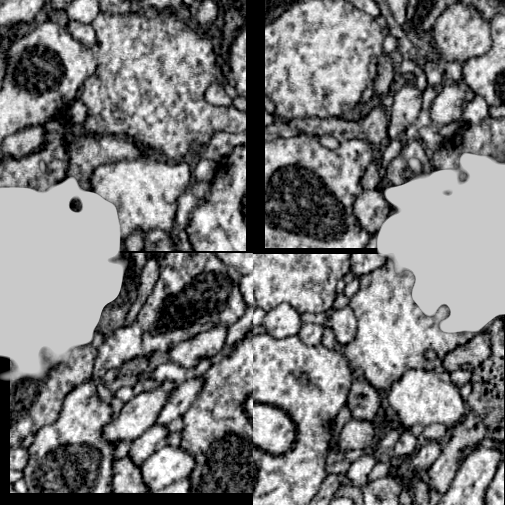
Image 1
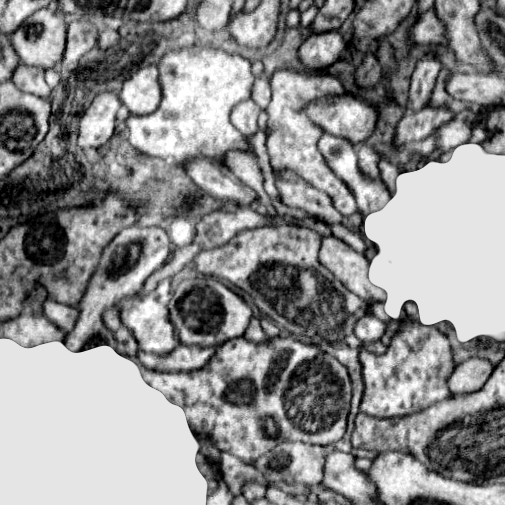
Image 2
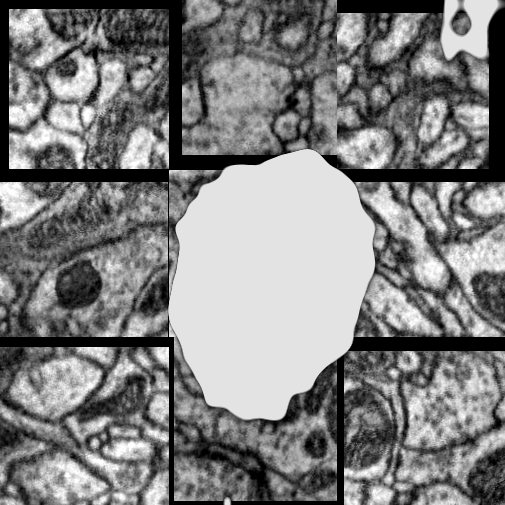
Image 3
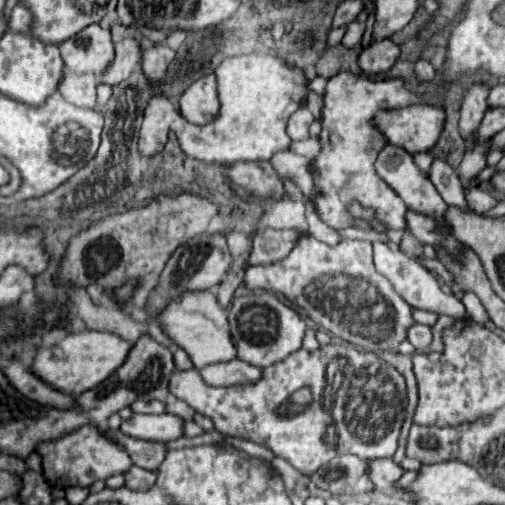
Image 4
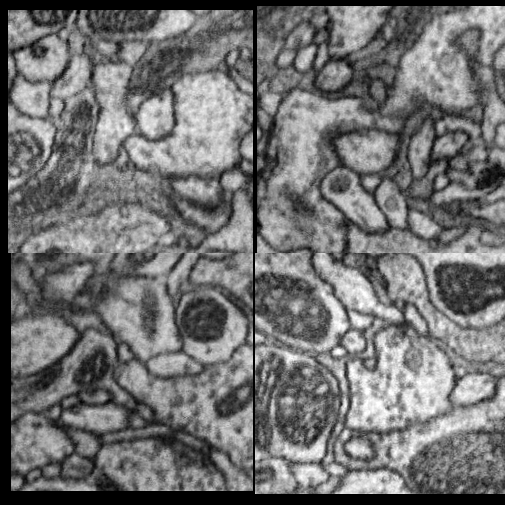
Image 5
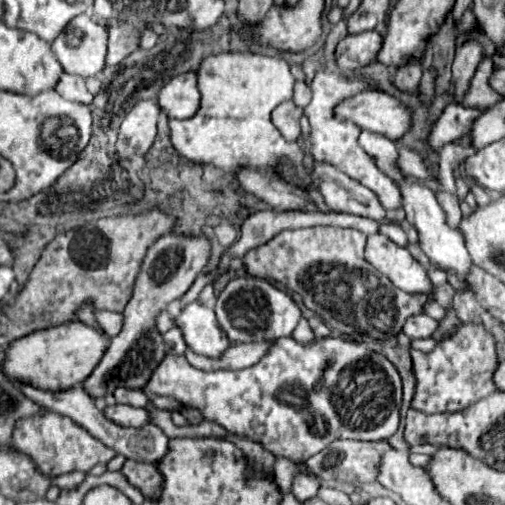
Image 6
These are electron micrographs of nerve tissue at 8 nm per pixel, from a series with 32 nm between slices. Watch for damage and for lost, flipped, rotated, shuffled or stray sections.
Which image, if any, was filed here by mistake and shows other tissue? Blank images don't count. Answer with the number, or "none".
1

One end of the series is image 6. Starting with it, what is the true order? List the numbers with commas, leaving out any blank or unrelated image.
6, 2, 3, 4, 5

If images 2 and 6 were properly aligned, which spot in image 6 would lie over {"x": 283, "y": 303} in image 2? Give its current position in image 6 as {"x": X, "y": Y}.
{"x": 330, "y": 302}

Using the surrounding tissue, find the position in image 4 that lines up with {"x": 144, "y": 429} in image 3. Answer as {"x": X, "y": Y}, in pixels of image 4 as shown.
{"x": 164, "y": 406}

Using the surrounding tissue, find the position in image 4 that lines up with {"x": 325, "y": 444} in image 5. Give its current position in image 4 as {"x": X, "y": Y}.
{"x": 393, "y": 440}

